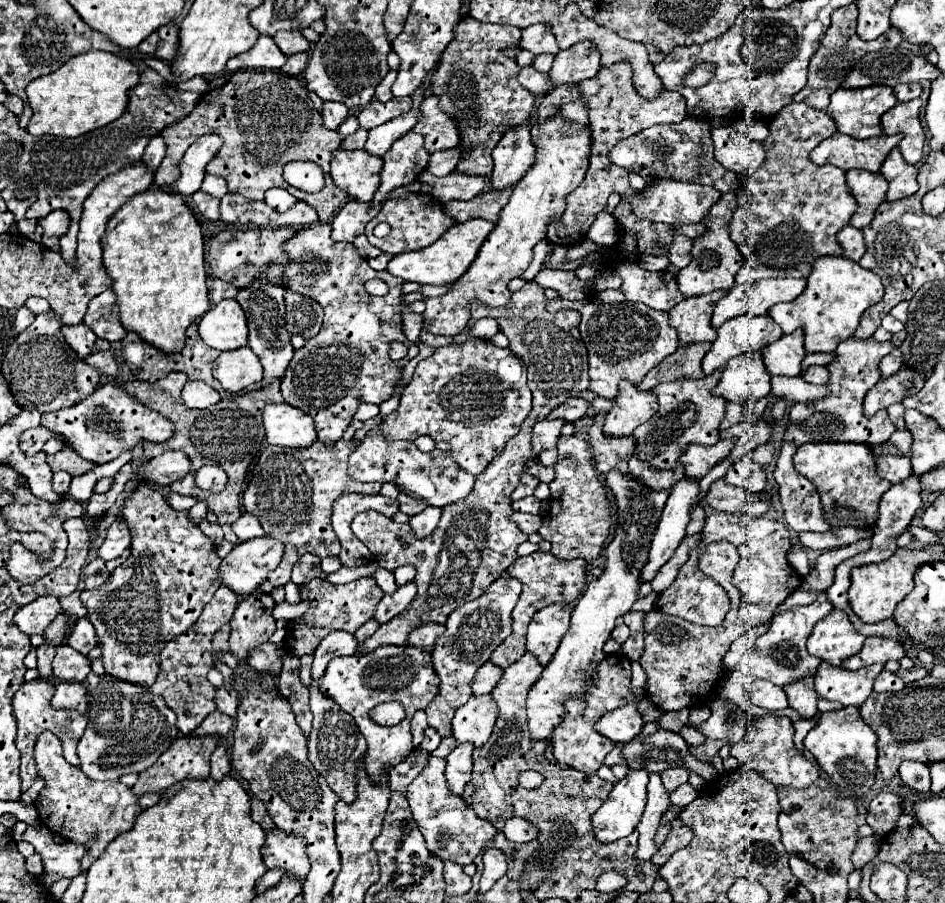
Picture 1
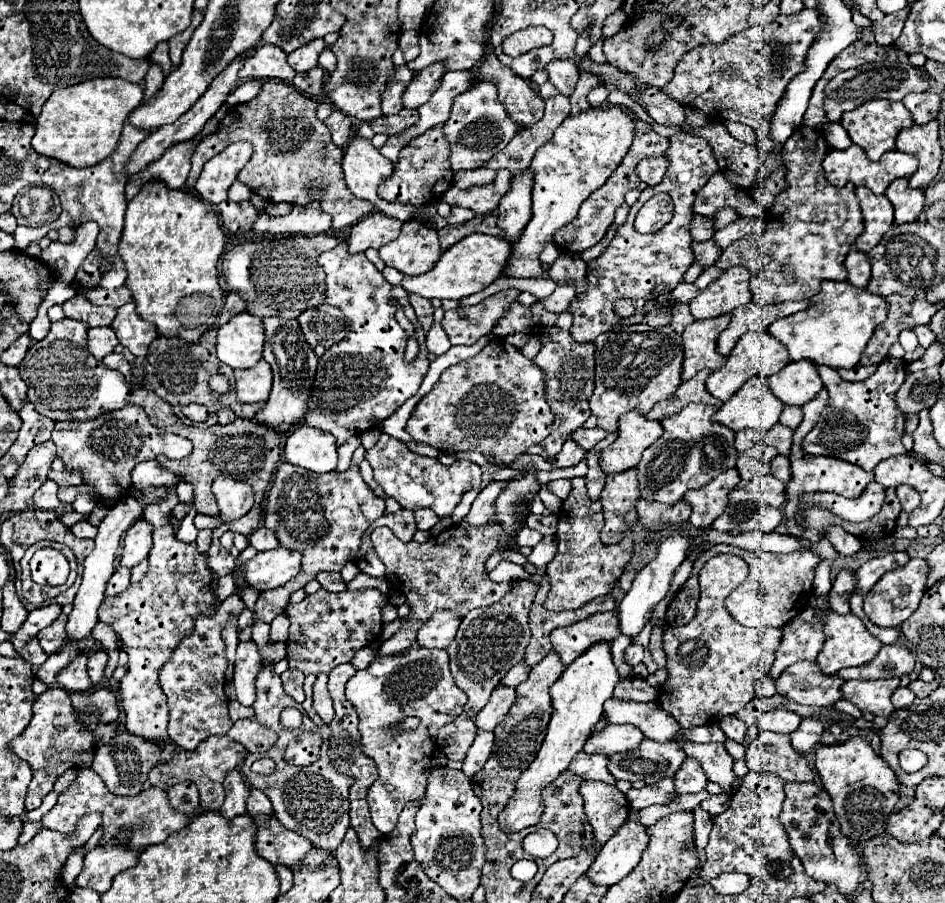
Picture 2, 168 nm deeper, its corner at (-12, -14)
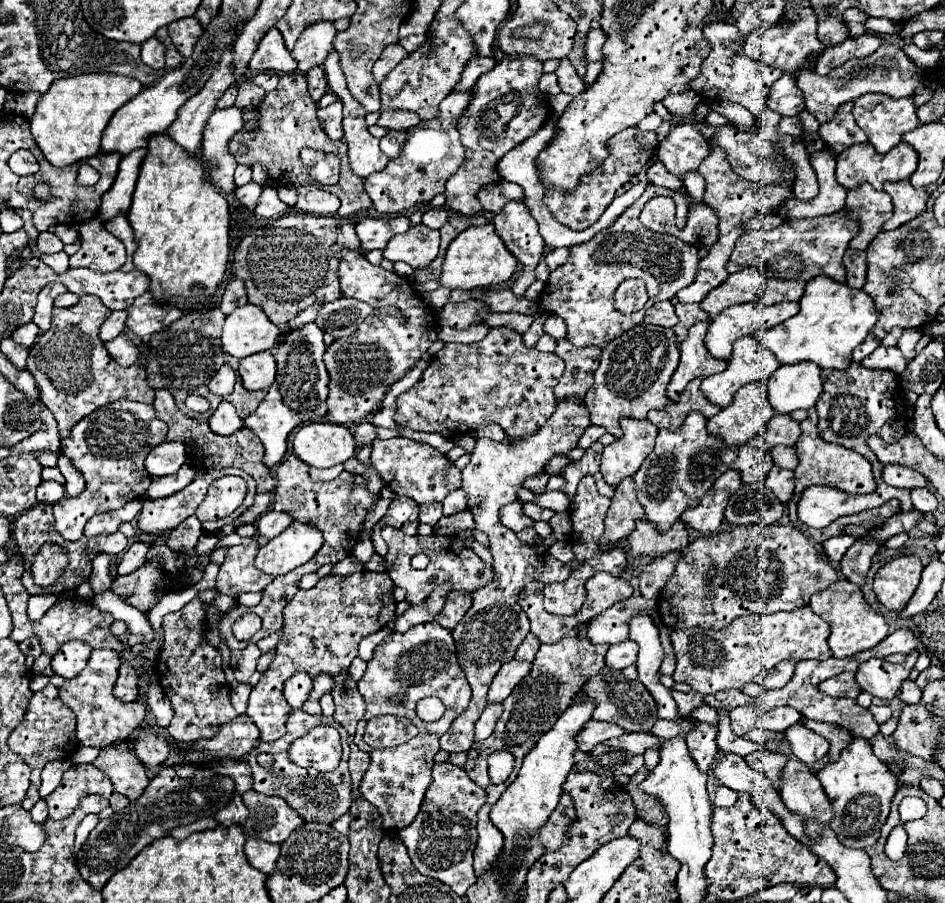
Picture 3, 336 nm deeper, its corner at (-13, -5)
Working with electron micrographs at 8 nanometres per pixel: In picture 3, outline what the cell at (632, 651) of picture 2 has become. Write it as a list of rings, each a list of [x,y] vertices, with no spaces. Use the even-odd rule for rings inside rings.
[[[627,639],[623,643],[615,643],[609,647],[605,663],[611,669],[625,669],[625,667],[633,665],[635,659],[637,659],[637,643]]]

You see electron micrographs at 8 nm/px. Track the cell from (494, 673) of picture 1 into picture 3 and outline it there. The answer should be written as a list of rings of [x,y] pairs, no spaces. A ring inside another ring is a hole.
[[[527,633],[527,637],[523,639],[523,643],[519,645],[515,657],[523,659],[523,661],[533,661],[535,655],[537,655],[537,651],[539,651],[539,645],[541,645],[539,639],[533,633]]]

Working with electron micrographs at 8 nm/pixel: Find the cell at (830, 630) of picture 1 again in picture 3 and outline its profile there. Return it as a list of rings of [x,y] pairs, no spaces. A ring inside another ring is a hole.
[[[845,579],[835,581],[829,589],[815,593],[811,597],[811,609],[821,615],[825,619],[825,623],[829,623],[831,627],[831,635],[829,635],[829,647],[833,651],[833,657],[843,659],[843,657],[851,657],[859,651],[871,649],[875,647],[879,641],[883,641],[887,637],[887,623],[881,615],[877,615],[863,597],[863,591],[859,587],[855,587],[853,583],[847,583]]]

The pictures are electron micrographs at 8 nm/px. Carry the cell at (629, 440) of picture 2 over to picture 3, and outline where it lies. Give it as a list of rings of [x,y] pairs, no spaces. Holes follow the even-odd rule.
[[[623,419],[621,421],[623,437],[605,447],[601,475],[611,485],[617,487],[625,477],[633,477],[639,471],[643,459],[653,451],[657,431],[647,419]]]

